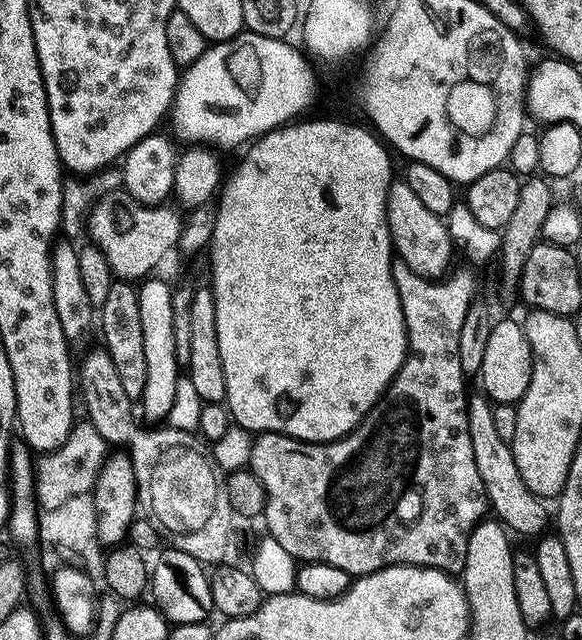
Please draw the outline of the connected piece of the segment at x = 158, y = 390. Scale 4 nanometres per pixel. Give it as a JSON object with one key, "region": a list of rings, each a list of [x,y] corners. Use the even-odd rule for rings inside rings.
{"region":[[[150,279],[138,289],[140,314],[142,322],[142,335],[144,339],[144,359],[146,360],[146,377],[145,385],[140,389],[142,395],[142,409],[140,405],[140,413],[143,418],[147,417],[147,422],[162,423],[169,418],[172,407],[176,403],[176,391],[178,390],[178,382],[180,380],[180,364],[176,357],[176,340],[175,328],[173,327],[173,307],[172,299],[174,289],[166,286],[162,281],[154,281]]]}

